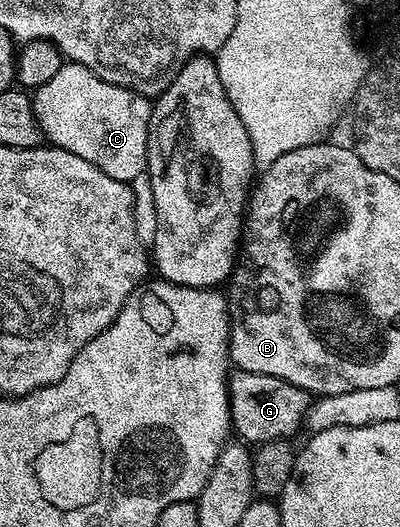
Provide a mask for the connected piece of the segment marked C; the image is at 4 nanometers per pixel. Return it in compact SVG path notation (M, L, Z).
M64 61L61 72L33 92L31 107L39 133L58 150L89 160L105 176L131 183L147 173L147 141L152 103L124 86L101 80L97 72Z

